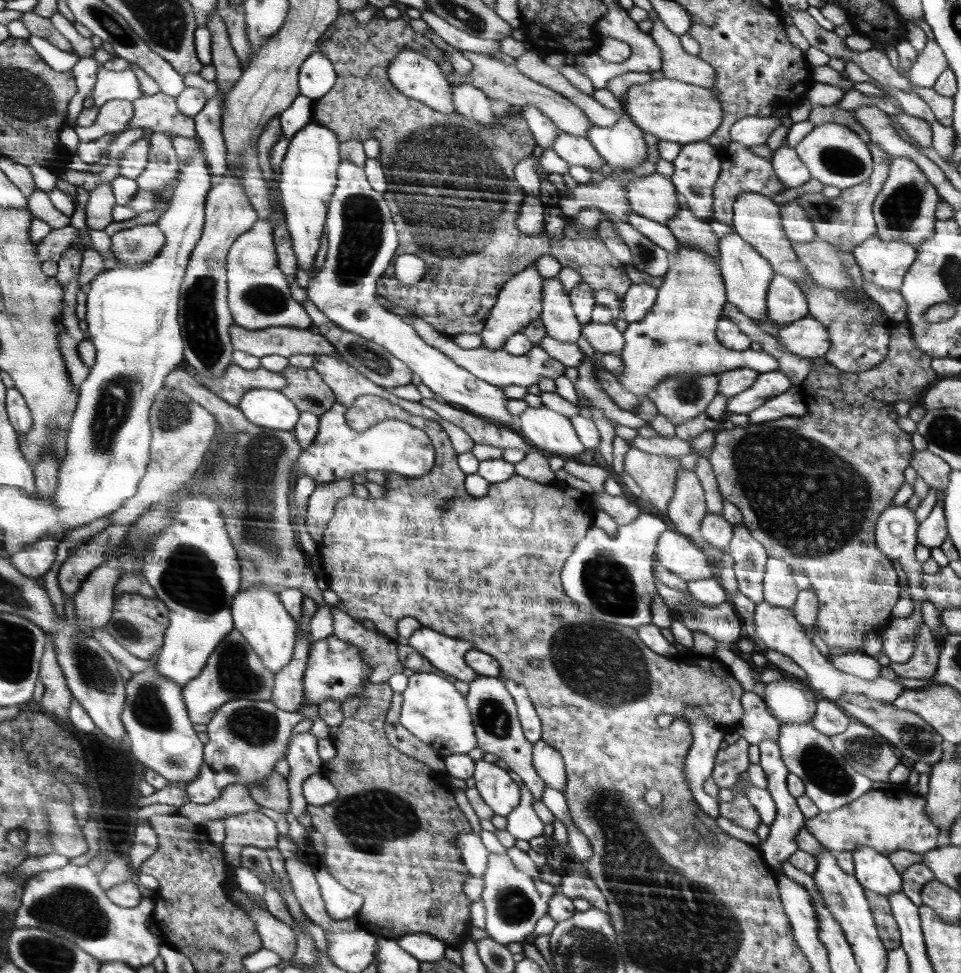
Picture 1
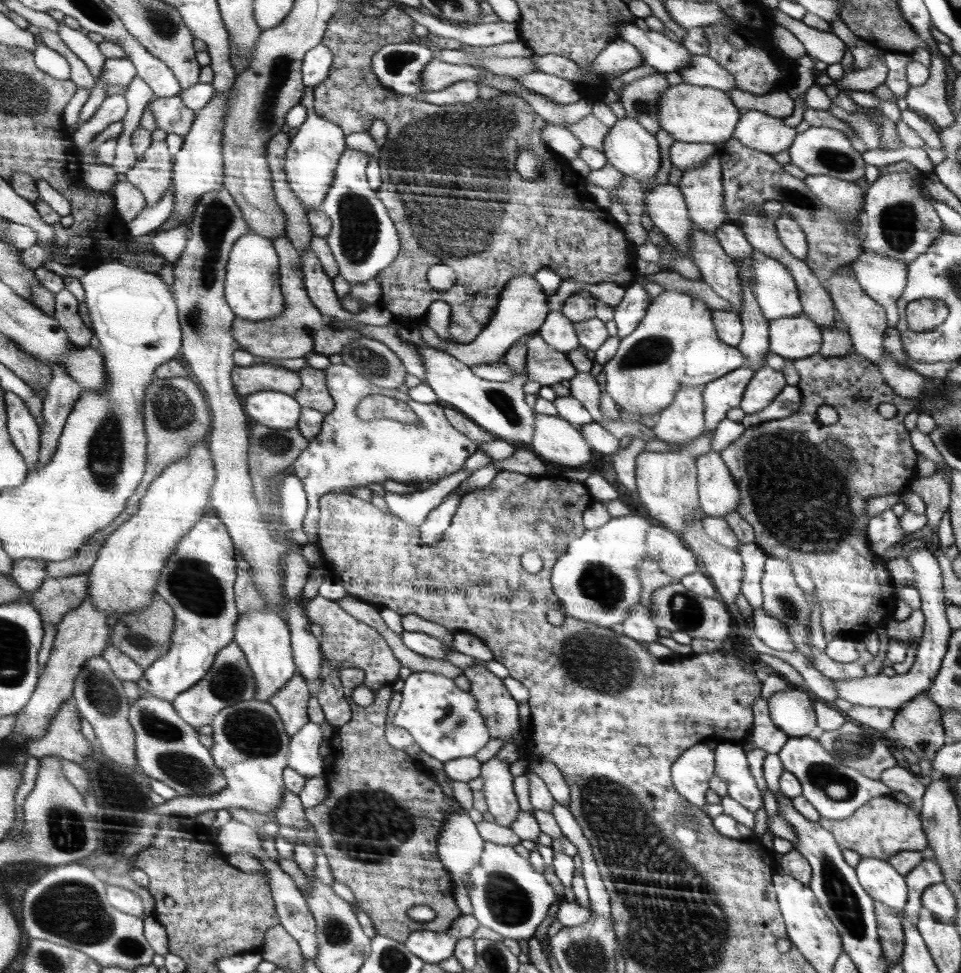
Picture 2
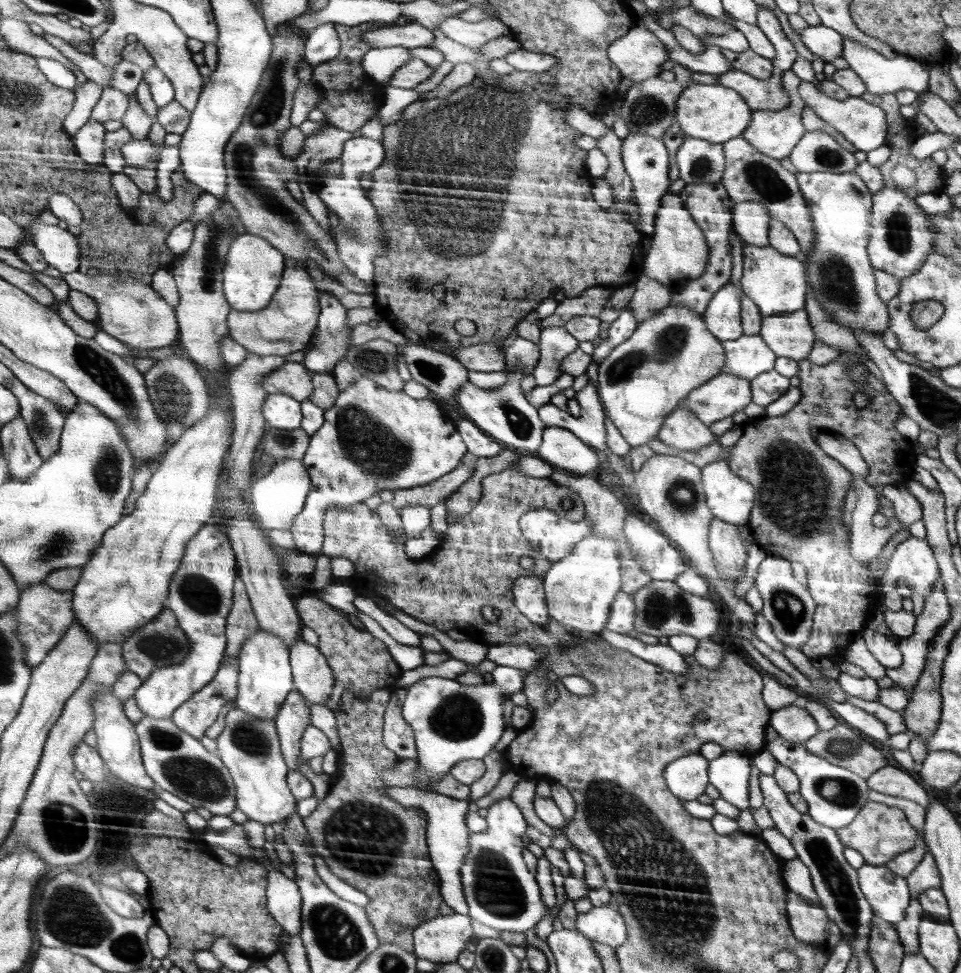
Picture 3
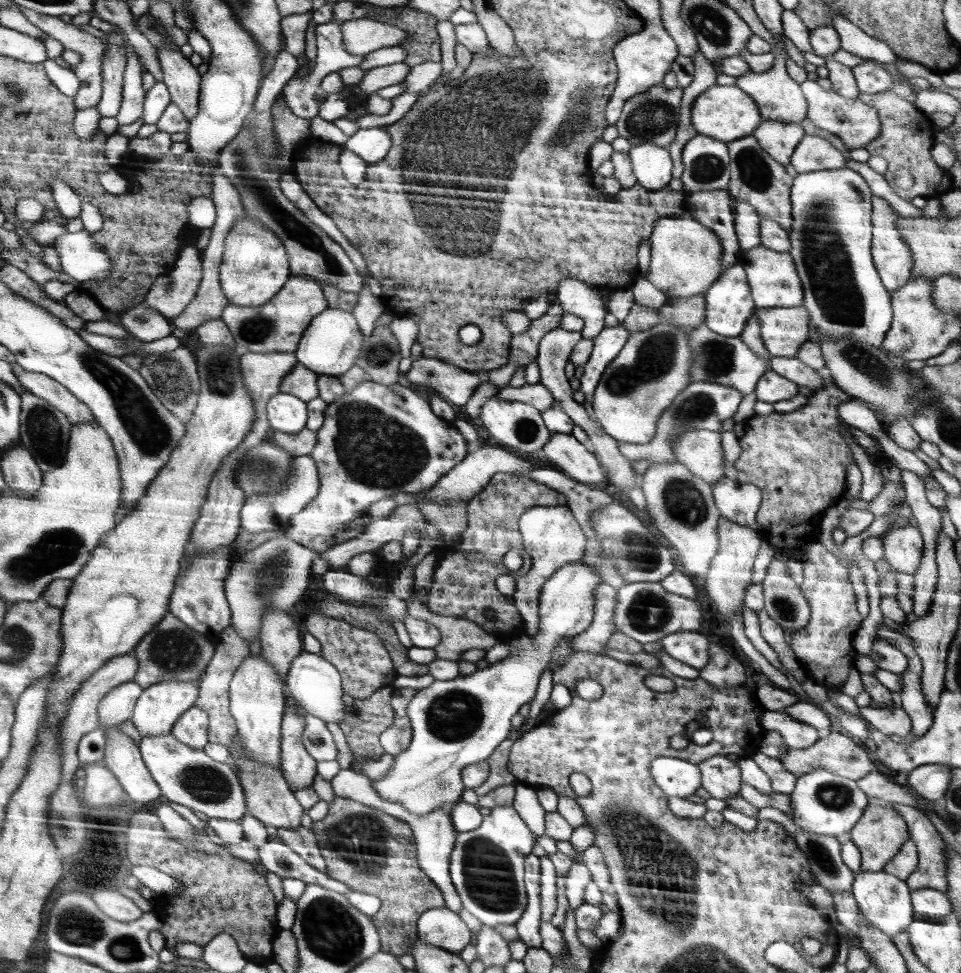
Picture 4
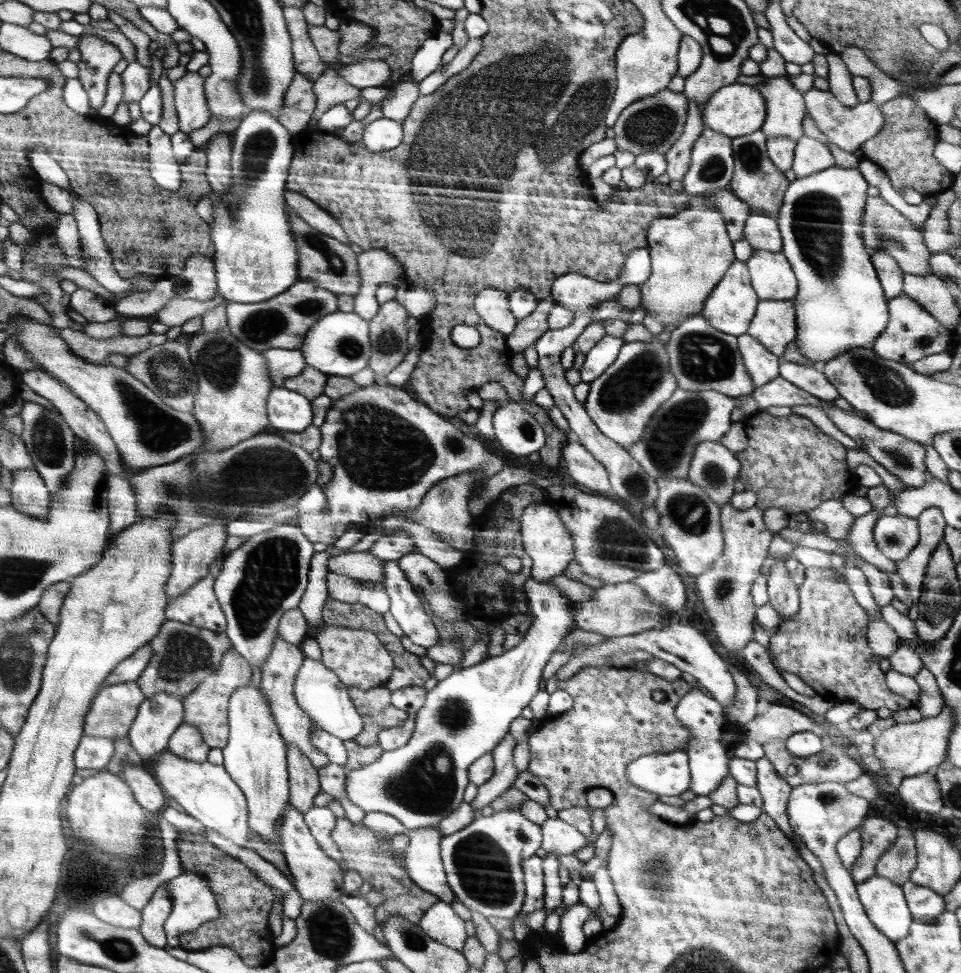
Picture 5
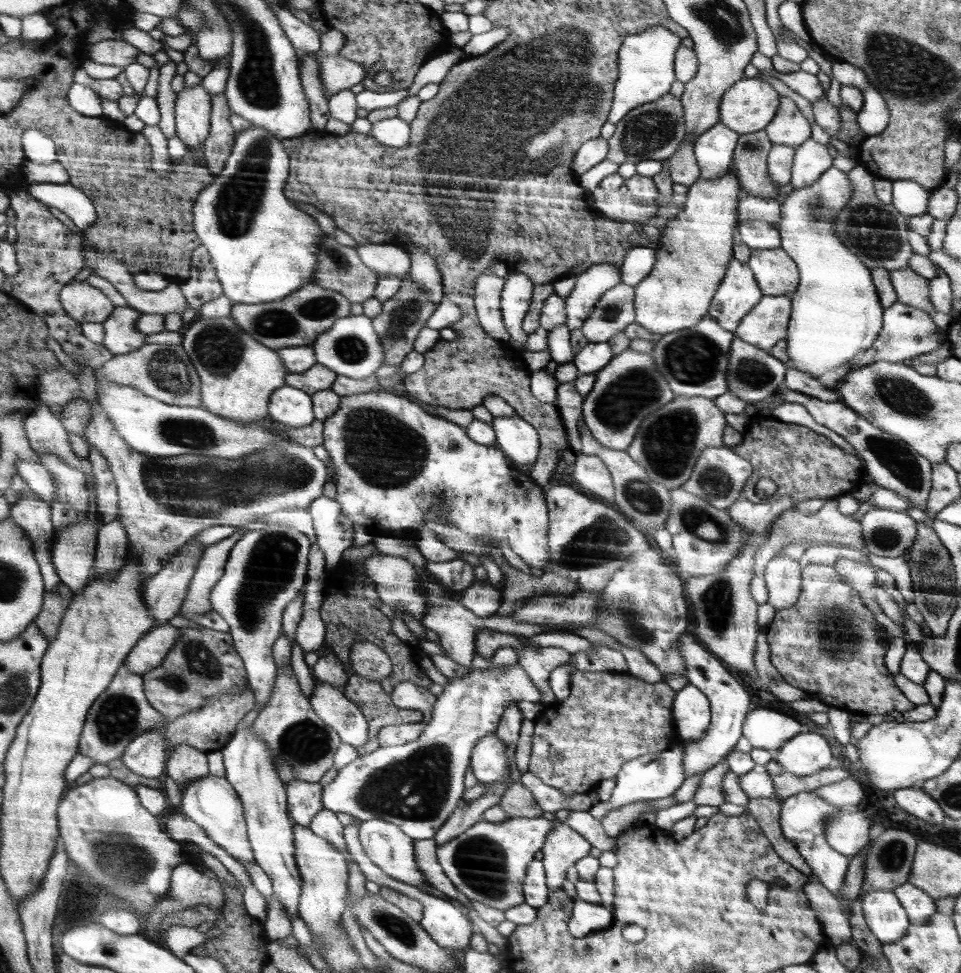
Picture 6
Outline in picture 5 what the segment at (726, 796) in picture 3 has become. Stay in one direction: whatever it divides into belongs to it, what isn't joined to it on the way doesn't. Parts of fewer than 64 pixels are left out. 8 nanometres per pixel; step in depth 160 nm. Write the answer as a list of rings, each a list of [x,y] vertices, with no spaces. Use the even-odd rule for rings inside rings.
[[[683,672],[681,677],[691,686],[688,696],[680,700],[680,708],[674,710],[674,715],[691,732],[692,736],[686,750],[690,770],[690,789],[688,790],[694,792],[696,796],[706,796],[716,791],[729,774],[727,748],[720,742],[721,734],[726,727],[726,718],[723,706],[698,688],[698,681],[694,676]]]

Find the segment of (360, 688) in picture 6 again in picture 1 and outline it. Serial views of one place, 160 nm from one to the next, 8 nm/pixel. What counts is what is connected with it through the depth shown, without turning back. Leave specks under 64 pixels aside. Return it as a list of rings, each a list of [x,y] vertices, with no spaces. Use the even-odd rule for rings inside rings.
[[[368,680],[363,683],[364,691],[361,696],[352,696],[350,699],[341,704],[341,711],[344,715],[343,721],[335,727],[331,727],[331,735],[329,739],[335,744],[337,753],[336,757],[330,761],[323,761],[319,775],[325,777],[338,792],[338,797],[331,804],[324,806],[312,806],[308,808],[311,814],[311,826],[322,835],[324,839],[324,854],[319,859],[323,862],[325,868],[340,884],[343,884],[348,890],[356,894],[362,895],[364,898],[362,908],[359,914],[355,917],[353,925],[357,928],[371,932],[378,938],[387,938],[388,940],[402,939],[403,936],[411,933],[430,933],[432,936],[438,937],[442,941],[447,941],[450,946],[461,946],[464,936],[468,934],[470,928],[470,902],[468,896],[462,892],[462,886],[471,878],[470,870],[463,863],[461,852],[455,845],[460,833],[470,833],[471,824],[463,810],[459,808],[459,802],[456,801],[456,791],[452,789],[452,784],[448,783],[449,775],[446,771],[436,771],[422,761],[416,760],[414,757],[408,757],[407,753],[400,752],[394,748],[387,739],[385,733],[385,716],[390,710],[390,702],[392,702],[392,690],[388,681],[372,684]],[[350,762],[356,762],[356,773],[348,773]],[[436,908],[439,914],[430,916],[430,910]]]

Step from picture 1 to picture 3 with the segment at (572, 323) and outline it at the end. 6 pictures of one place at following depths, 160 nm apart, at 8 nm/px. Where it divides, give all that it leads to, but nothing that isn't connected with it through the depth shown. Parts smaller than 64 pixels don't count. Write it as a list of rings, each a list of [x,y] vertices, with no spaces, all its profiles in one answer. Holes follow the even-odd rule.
[[[562,326],[541,328],[538,342],[540,356],[534,376],[536,386],[544,386],[558,380],[563,360],[579,348],[580,342]]]

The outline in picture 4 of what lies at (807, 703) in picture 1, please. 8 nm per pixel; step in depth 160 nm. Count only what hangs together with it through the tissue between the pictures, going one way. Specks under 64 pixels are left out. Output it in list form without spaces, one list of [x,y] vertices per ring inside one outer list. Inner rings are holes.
[[[764,711],[763,727],[776,731],[779,740],[789,748],[803,749],[812,746],[818,739],[817,730],[795,718],[785,715],[782,711]]]

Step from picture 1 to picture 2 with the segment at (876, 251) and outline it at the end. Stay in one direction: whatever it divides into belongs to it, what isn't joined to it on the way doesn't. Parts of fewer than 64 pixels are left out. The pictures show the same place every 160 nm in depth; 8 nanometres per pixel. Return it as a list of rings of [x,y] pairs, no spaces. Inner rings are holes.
[[[863,250],[850,265],[864,294],[884,308],[888,328],[896,327],[899,320],[896,302],[907,284],[907,264],[900,258]]]

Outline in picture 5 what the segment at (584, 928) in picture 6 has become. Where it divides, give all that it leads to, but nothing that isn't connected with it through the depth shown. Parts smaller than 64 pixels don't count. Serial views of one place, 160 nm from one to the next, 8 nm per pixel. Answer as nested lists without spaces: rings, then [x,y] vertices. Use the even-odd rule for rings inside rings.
[[[581,903],[567,908],[561,916],[562,942],[564,949],[572,955],[589,944],[590,939],[584,934],[583,926],[590,917],[600,919],[597,910],[592,910]]]

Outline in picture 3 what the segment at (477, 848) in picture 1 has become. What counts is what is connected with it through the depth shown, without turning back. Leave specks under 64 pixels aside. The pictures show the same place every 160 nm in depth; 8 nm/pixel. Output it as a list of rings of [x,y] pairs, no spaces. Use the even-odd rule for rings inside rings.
[[[388,787],[384,794],[408,808],[416,808],[427,814],[427,845],[438,877],[440,878],[440,894],[445,904],[454,910],[454,913],[468,915],[468,906],[464,899],[461,881],[461,866],[465,854],[468,854],[470,832],[466,828],[466,815],[469,812],[469,802],[457,800],[444,794],[420,792],[417,788]]]

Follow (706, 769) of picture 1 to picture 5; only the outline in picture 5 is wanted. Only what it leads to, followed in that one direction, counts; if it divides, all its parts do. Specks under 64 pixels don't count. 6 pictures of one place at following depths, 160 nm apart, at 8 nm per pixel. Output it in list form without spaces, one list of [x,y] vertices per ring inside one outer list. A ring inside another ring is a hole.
[[[675,750],[642,756],[628,765],[627,778],[650,794],[679,797],[690,789],[687,752]]]

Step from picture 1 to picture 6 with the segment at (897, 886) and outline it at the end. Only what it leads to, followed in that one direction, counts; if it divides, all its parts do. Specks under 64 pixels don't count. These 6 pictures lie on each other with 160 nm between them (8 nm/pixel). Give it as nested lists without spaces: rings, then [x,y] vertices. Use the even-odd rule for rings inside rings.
[[[870,891],[859,899],[869,929],[881,943],[896,943],[910,930],[910,917],[892,891]]]

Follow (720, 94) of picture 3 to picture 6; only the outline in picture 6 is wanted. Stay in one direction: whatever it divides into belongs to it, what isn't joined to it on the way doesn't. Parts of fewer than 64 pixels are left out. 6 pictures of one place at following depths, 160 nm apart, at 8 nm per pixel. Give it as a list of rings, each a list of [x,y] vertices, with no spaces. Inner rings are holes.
[[[761,78],[737,81],[722,95],[719,106],[719,122],[740,135],[764,130],[775,118],[781,104],[780,94]]]

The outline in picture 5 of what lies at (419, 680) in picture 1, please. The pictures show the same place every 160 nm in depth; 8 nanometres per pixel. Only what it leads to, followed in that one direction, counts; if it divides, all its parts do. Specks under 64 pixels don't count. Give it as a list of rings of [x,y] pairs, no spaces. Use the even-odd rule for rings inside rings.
[[[530,577],[525,584],[527,606],[534,614],[534,620],[523,639],[508,652],[486,658],[481,663],[466,668],[455,668],[452,674],[427,690],[424,705],[416,714],[415,731],[410,742],[402,748],[383,752],[372,764],[359,770],[347,770],[344,792],[348,800],[364,813],[380,812],[394,816],[404,828],[436,828],[464,802],[464,792],[470,776],[468,770],[480,756],[492,752],[509,733],[511,722],[520,717],[523,708],[543,688],[543,670],[551,655],[563,644],[567,636],[577,628],[573,616],[573,601],[560,587]]]

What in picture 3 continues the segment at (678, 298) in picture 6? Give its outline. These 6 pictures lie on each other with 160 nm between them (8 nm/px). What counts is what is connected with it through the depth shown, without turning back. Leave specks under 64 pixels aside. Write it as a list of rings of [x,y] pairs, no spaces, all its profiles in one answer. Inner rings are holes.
[[[668,192],[663,196],[656,211],[655,229],[650,236],[644,276],[664,284],[672,294],[684,290],[687,285],[698,280],[708,267],[710,245],[703,229],[696,224],[684,200],[677,193]]]

